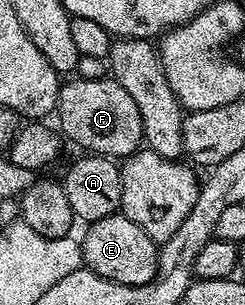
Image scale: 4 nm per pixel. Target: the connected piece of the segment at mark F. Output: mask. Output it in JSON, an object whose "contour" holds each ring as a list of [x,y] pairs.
{"contour":[[[71,78],[68,83],[66,80],[60,86],[54,110],[54,114],[59,115],[58,130],[68,144],[76,143],[77,146],[84,147],[84,152],[105,155],[116,161],[126,160],[128,155],[135,154],[144,146],[141,113],[137,113],[133,97],[121,89],[116,79]]]}

